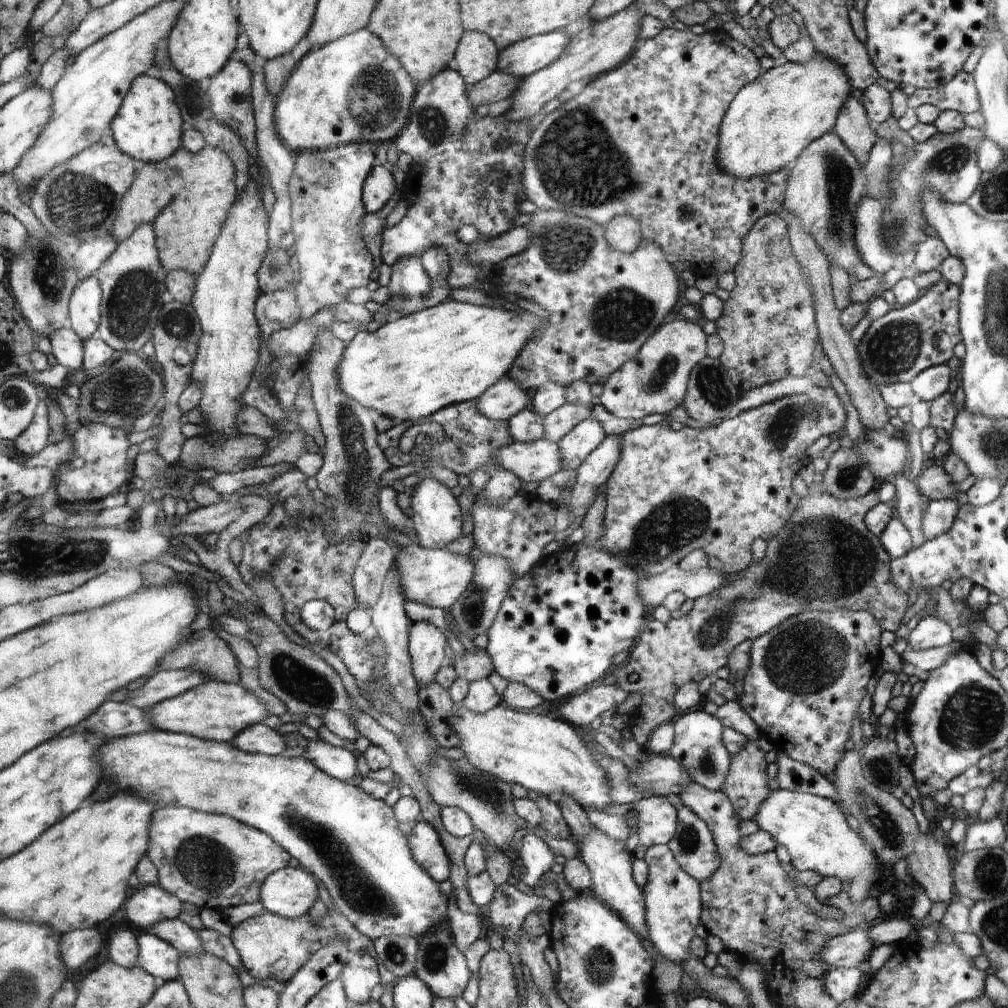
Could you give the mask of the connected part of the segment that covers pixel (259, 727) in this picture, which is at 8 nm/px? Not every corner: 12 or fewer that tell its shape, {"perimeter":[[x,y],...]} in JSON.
{"perimeter":[[262,723],[232,740],[242,752],[281,755],[283,736]]}

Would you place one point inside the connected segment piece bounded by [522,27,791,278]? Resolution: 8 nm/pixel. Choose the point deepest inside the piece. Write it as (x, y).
(657, 117)

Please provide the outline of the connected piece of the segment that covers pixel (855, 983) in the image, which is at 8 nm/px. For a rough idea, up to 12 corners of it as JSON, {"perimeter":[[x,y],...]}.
{"perimeter":[[857,968],[829,969],[822,979],[841,1003],[862,993]]}

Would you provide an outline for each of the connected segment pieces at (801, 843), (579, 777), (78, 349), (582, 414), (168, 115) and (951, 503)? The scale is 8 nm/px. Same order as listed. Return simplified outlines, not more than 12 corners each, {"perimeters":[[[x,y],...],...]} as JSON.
{"perimeters":[[[775,788],[754,820],[794,873],[872,882],[874,856],[829,798]],[[454,708],[478,770],[587,812],[606,772],[565,720]],[[69,325],[50,337],[68,368],[85,366],[85,341]],[[564,403],[543,417],[544,438],[558,444],[593,406]],[[142,75],[112,132],[126,154],[159,163],[185,144],[176,91]],[[930,499],[922,519],[926,540],[950,532],[960,505]]]}

